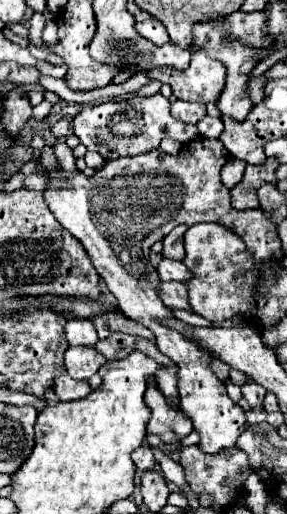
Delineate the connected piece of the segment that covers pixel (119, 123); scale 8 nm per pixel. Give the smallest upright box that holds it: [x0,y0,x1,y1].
[72,94,200,162]

